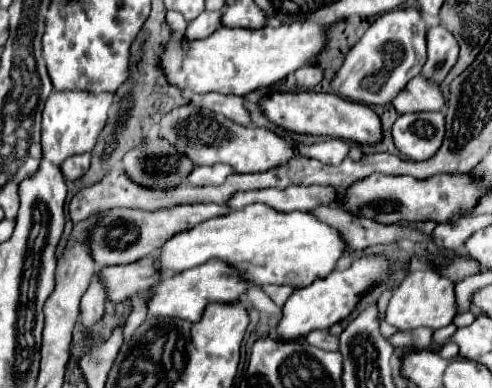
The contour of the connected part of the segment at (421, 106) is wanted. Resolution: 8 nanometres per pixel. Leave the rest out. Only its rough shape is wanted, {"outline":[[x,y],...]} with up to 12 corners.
{"outline":[[422,76],[392,100],[398,114],[442,110],[440,86]]}

